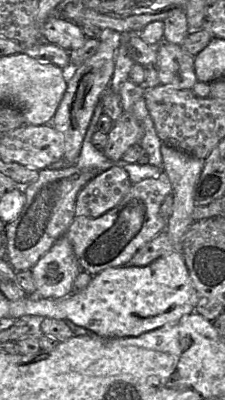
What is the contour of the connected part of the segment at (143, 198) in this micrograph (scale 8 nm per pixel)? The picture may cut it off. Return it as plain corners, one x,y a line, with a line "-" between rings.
165,172
131,186
128,194
112,209
98,218
75,217
65,233
81,269
92,276
101,271
127,265
136,252
165,230
167,221
160,215
160,206
172,193

